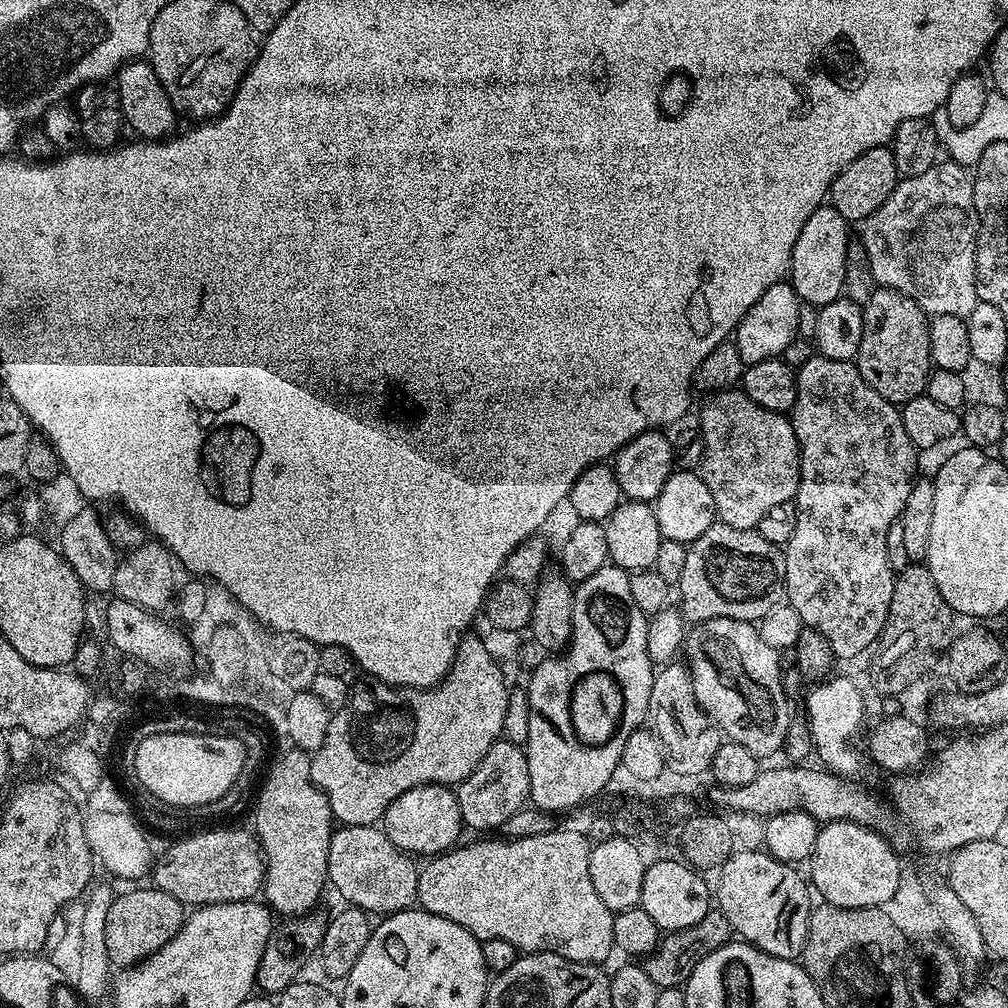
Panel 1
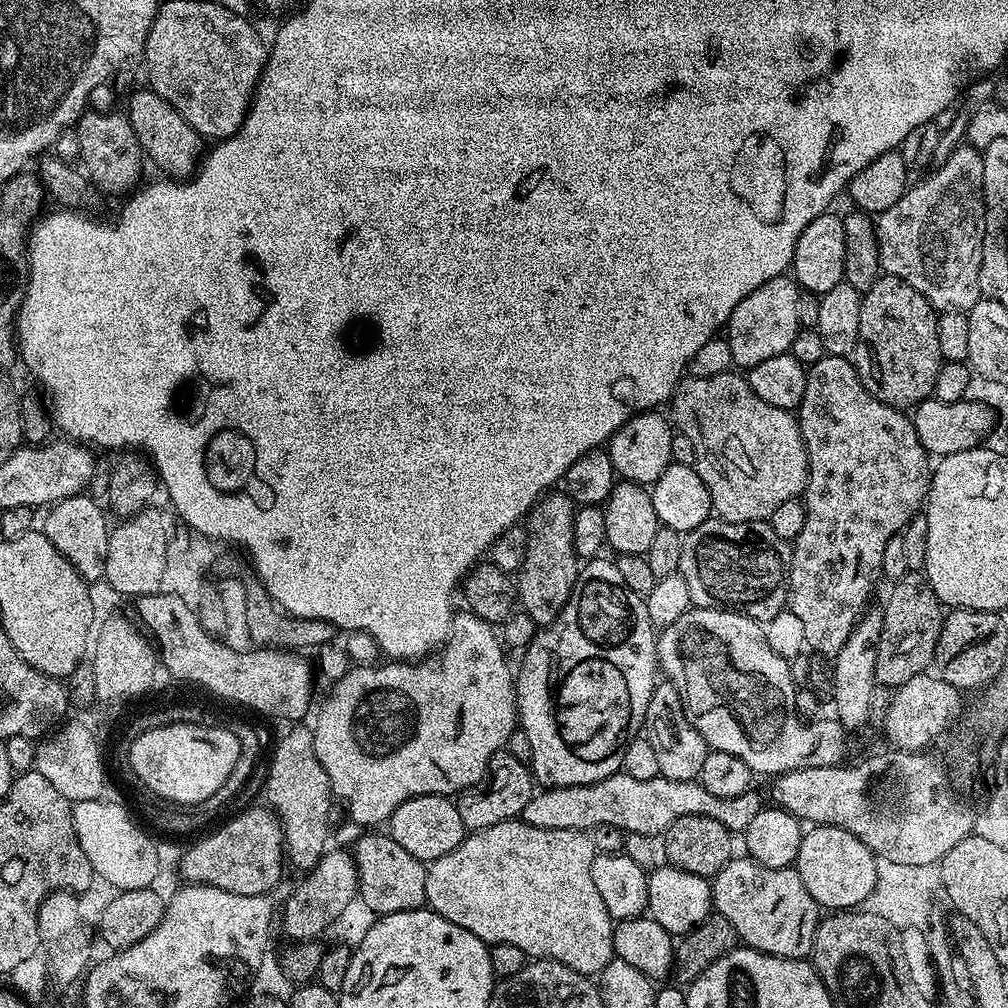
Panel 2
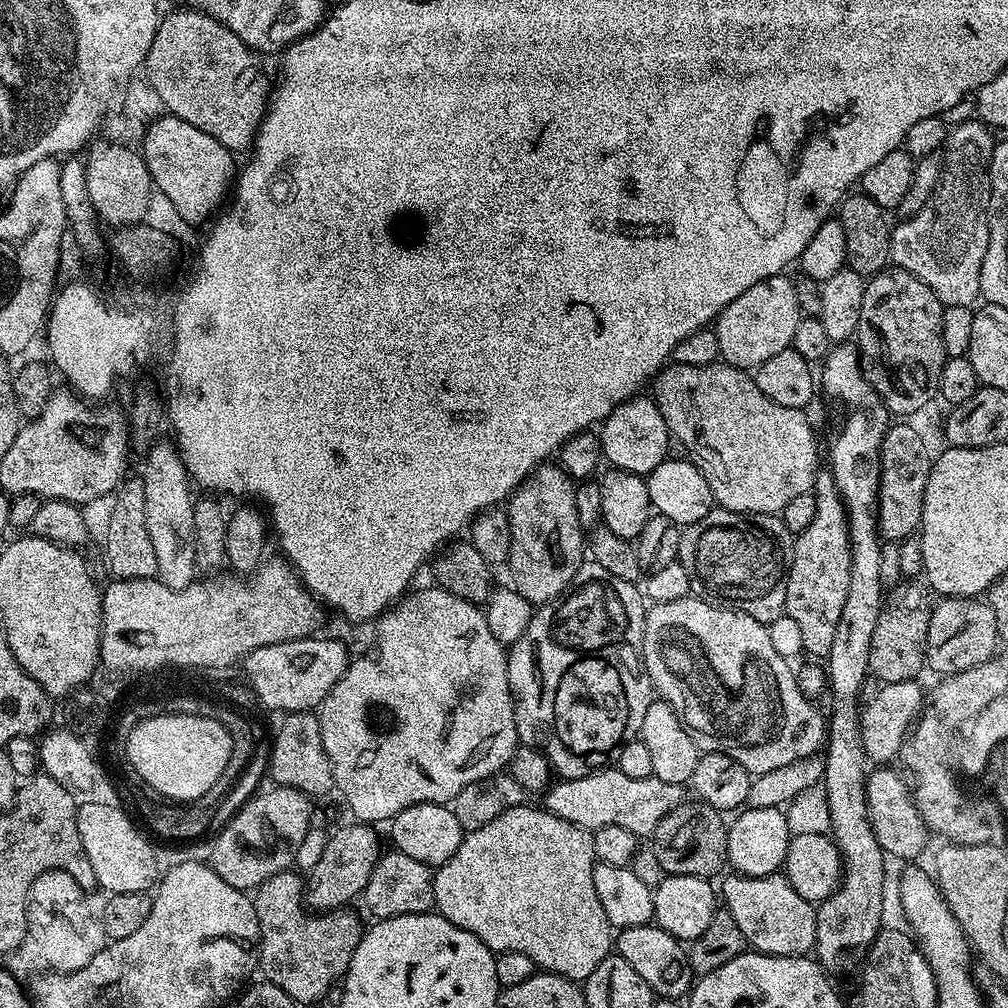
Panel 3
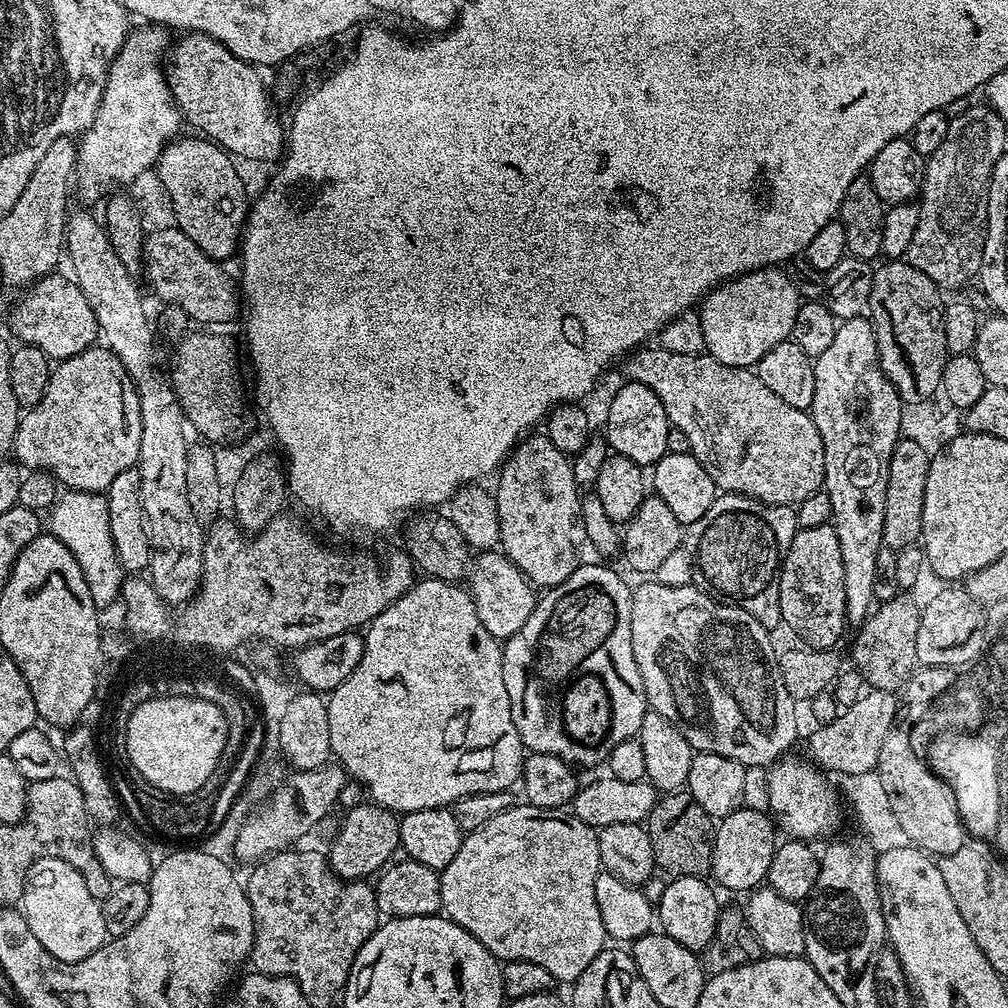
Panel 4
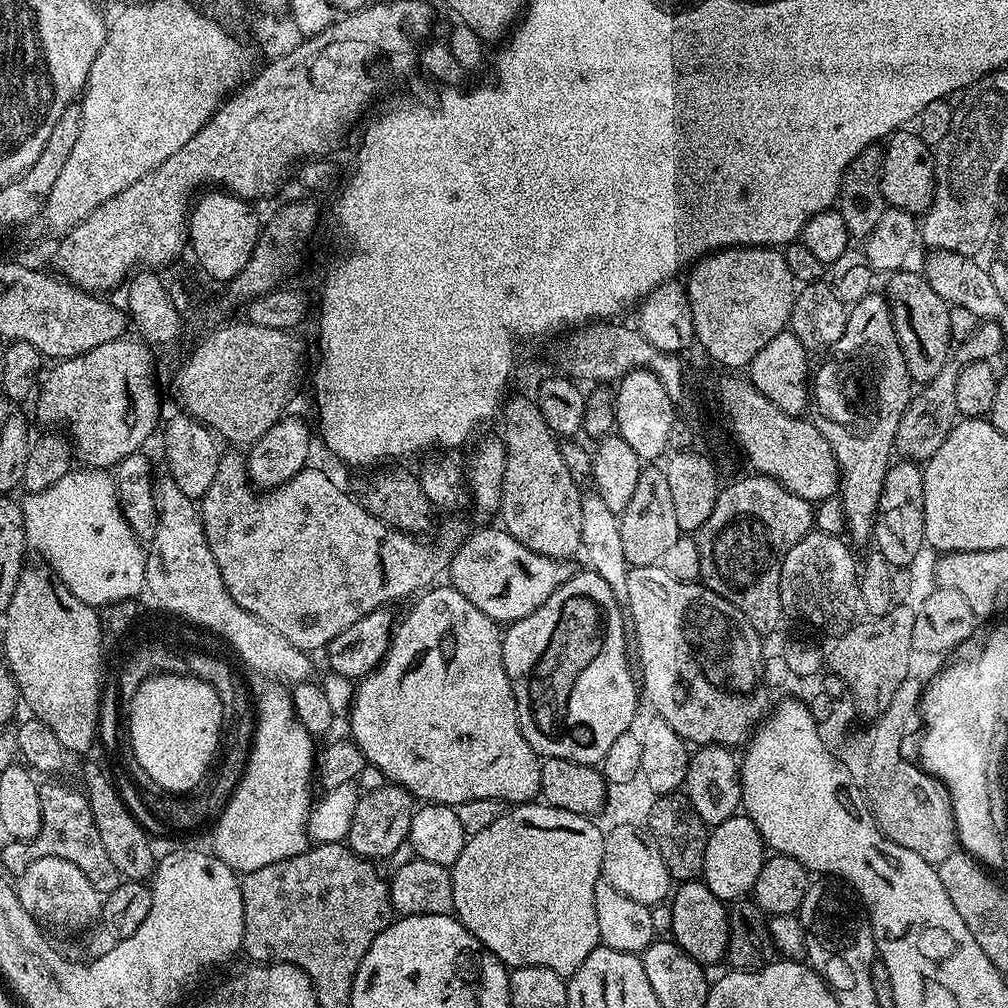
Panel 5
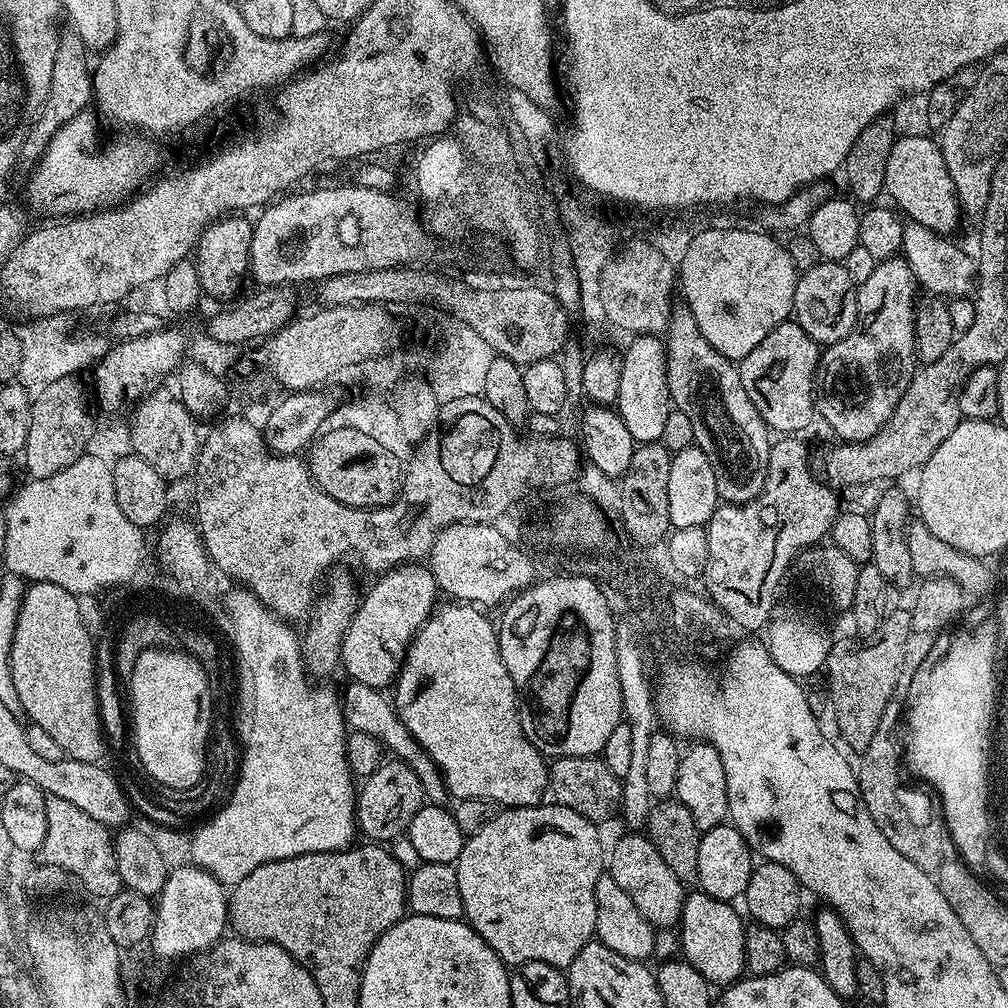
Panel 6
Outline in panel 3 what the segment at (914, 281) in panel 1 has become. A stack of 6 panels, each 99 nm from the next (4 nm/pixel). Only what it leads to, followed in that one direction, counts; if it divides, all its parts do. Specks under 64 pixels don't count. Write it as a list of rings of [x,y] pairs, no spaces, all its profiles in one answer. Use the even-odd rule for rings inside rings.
[[[972,118],[952,128],[942,147],[943,164],[933,194],[922,210],[911,219],[901,219],[891,229],[889,254],[895,267],[914,274],[945,306],[966,306],[977,303],[980,287],[978,270],[990,230],[986,222],[990,202],[990,154],[994,136],[987,124]]]

